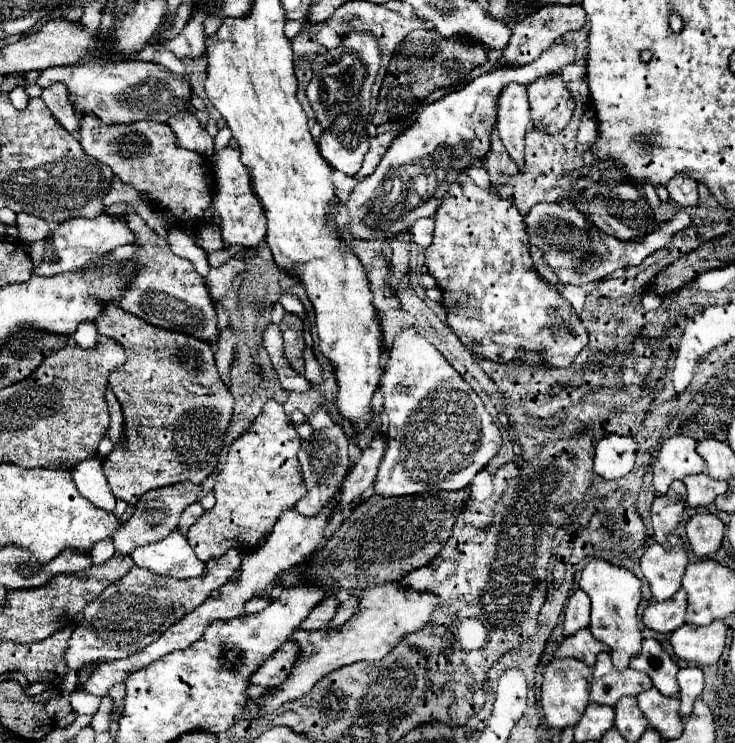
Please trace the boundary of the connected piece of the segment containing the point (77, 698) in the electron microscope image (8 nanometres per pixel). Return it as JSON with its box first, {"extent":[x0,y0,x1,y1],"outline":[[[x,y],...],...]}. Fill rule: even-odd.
{"extent":[69,691,99,715],"outline":[[[73,691],[69,695],[69,701],[71,701],[71,707],[75,713],[79,715],[95,715],[97,709],[99,709],[99,697],[93,697],[93,695],[85,695],[85,693],[77,693]]]}

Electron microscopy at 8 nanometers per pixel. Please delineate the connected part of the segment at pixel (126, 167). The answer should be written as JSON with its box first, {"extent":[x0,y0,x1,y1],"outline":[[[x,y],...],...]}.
{"extent":[79,115,213,221],"outline":[[[81,115],[79,143],[89,157],[109,165],[123,183],[149,195],[161,209],[171,211],[179,221],[201,221],[205,209],[211,205],[213,175],[207,169],[207,159],[195,151],[179,147],[167,123],[135,121],[129,125],[105,125],[99,123],[95,115]]]}

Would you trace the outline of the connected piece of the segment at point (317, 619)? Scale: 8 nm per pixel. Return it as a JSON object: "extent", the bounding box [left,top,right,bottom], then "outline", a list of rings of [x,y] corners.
{"extent":[301,597,339,631],"outline":[[[335,597],[323,599],[323,601],[309,613],[309,617],[301,623],[301,627],[307,629],[307,631],[311,631],[311,629],[329,629],[329,623],[331,623],[331,619],[335,617],[337,607],[339,607],[339,601],[337,601]]]}

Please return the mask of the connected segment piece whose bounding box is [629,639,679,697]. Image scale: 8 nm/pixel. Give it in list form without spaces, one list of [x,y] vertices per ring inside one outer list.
[[[643,639],[643,649],[639,655],[631,657],[631,669],[643,671],[651,677],[653,685],[667,697],[675,697],[679,693],[677,685],[677,663],[663,651],[663,647],[655,639]]]

